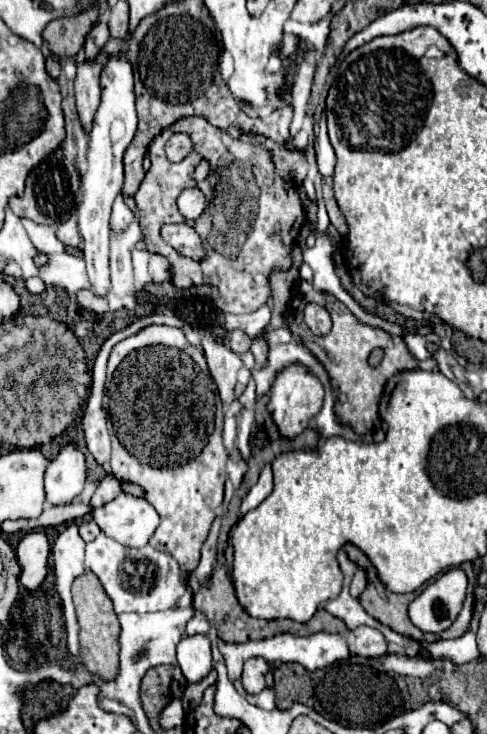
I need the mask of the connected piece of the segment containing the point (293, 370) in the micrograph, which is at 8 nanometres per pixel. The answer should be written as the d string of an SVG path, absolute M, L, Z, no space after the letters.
M295 364L295 366L285 368L277 376L275 384L271 386L271 400L267 404L267 410L273 418L273 422L277 424L279 434L283 438L295 438L305 428L309 428L311 418L321 410L321 406L323 406L323 386L321 386L321 382L317 380L317 376L309 374L303 366Z

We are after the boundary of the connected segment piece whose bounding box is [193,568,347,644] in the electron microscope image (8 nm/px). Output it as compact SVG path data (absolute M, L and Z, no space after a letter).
M215 568L209 582L201 586L201 590L195 594L195 600L193 600L193 608L197 612L203 612L207 616L207 620L213 622L213 626L217 628L217 634L223 642L247 642L249 638L255 640L257 636L261 638L271 638L275 634L281 634L281 632L291 632L291 634L297 634L297 636L309 636L309 634L315 634L315 632L345 632L347 626L343 624L343 620L331 616L329 612L325 612L323 608L317 610L317 614L307 622L307 624L299 624L299 622L293 622L293 620L259 620L259 618L251 618L237 602L235 598L235 592L233 592L233 584L229 580L229 574L225 568Z

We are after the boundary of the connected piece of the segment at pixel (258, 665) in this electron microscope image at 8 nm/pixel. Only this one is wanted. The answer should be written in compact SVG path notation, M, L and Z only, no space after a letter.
M251 658L245 662L243 666L243 688L249 694L259 694L265 688L265 674L267 674L269 666L263 658Z

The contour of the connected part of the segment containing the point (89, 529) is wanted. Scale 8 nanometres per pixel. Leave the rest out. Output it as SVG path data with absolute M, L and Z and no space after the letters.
M87 520L87 522L83 522L81 526L79 526L79 534L81 534L81 538L85 540L85 542L91 542L91 540L95 540L97 536L99 536L99 526L93 522L93 520Z

